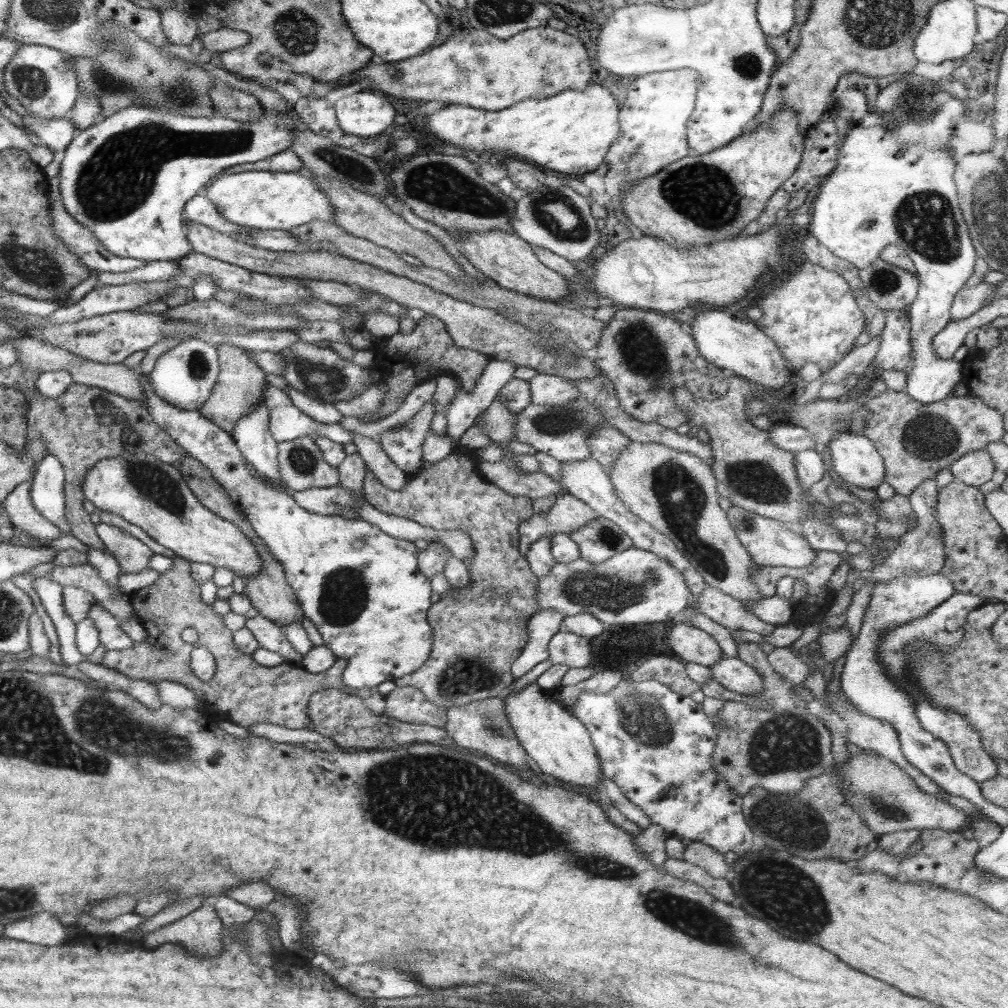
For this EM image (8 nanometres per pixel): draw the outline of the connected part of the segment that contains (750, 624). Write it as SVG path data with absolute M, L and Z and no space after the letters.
M706 585L704 590L694 598L697 602L697 610L727 629L742 629L758 632L762 636L770 635L775 626L758 619L750 614L742 601L718 590L718 588Z

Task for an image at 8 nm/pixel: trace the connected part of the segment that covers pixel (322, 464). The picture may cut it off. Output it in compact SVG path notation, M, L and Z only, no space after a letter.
M304 436L277 444L280 478L288 489L330 488L339 485L337 468L324 460L320 447L312 437Z

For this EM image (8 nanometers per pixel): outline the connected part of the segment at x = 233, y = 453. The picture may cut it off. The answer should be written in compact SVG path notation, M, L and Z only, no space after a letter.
M146 374L142 376L141 382L143 382L143 392L146 392L146 400L143 400L142 402L148 407L148 413L152 415L154 422L164 430L164 432L167 432L185 452L204 465L204 467L212 473L212 477L224 487L224 490L228 493L235 509L248 520L252 525L252 528L256 531L256 534L266 543L270 552L272 552L275 558L282 564L285 572L285 579L292 587L292 590L297 594L303 615L308 617L316 625L316 628L323 638L323 644L330 648L337 658L344 658L347 660L347 665L343 670L342 677L343 683L347 687L353 689L374 688L387 680L394 681L403 676L410 675L426 662L433 643L433 630L431 624L428 624L427 619L427 613L432 604L430 596L433 593L433 590L431 589L431 581L429 578L426 578L420 572L417 561L419 550L415 547L413 542L394 538L387 532L380 530L375 524L370 524L368 521L362 519L350 520L343 516L324 516L320 513L304 510L304 508L302 508L291 496L288 496L284 490L273 489L267 484L260 482L260 480L252 478L252 474L250 474L250 470L246 468L246 464L244 464L245 460L243 459L240 450L238 450L235 440L223 428L220 428L217 424L214 424L211 420L202 416L199 411L178 409L160 399L151 388L150 379L147 378Z

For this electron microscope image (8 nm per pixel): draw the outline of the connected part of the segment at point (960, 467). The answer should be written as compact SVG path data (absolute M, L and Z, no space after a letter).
M986 450L963 454L950 464L950 473L957 481L968 486L979 487L992 480L995 468L991 456Z

